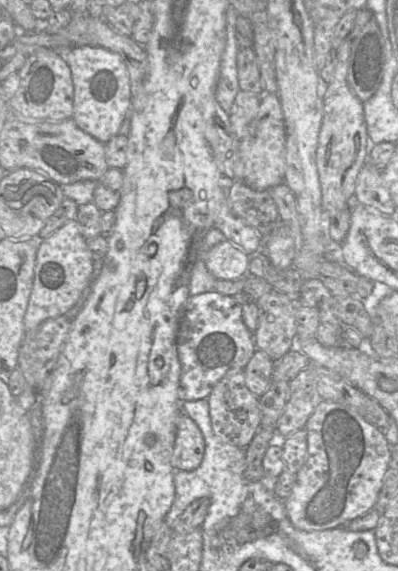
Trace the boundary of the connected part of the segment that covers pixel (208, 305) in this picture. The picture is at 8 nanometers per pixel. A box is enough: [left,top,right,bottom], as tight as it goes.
[177,291,257,401]

